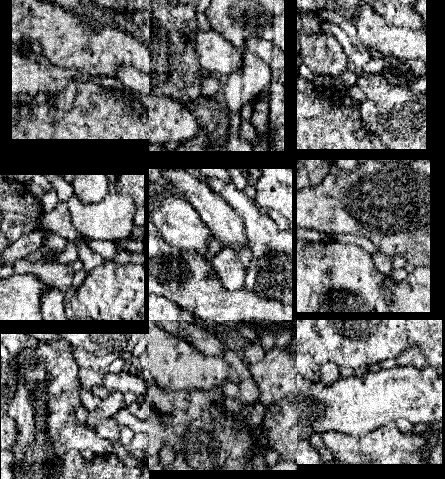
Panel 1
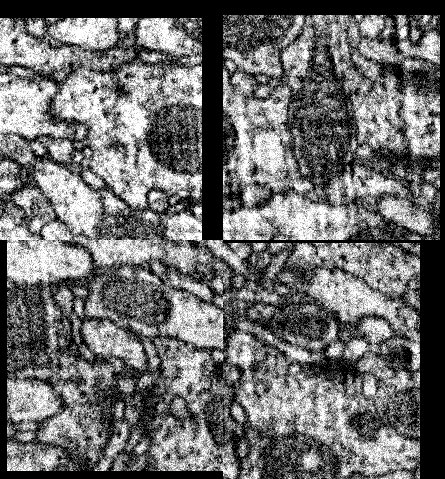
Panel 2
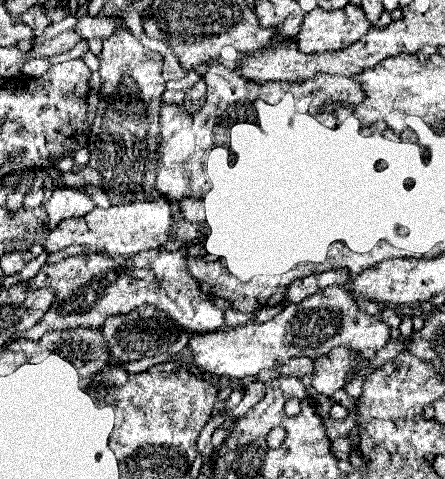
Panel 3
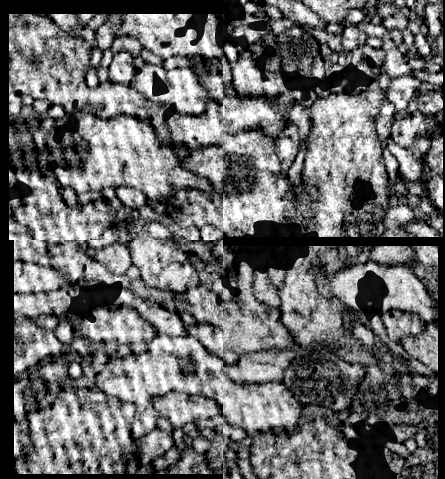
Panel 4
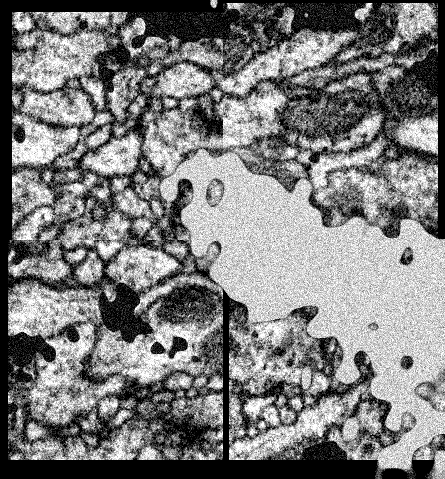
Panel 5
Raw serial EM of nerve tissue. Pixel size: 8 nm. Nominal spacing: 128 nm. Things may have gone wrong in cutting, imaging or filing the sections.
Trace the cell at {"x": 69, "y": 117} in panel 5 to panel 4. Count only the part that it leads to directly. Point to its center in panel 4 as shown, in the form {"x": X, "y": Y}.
{"x": 345, "y": 160}

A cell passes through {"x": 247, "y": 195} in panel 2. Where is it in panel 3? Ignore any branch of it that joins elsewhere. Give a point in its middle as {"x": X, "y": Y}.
{"x": 193, "y": 209}

